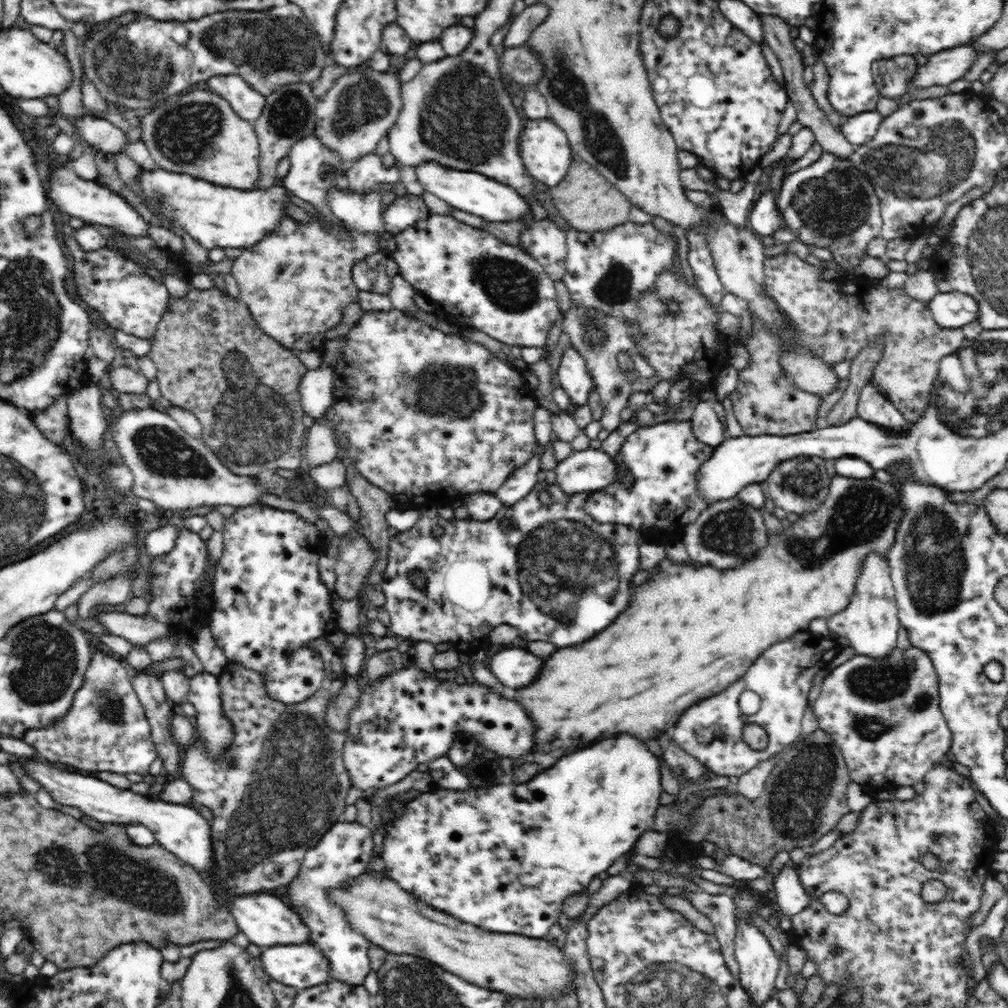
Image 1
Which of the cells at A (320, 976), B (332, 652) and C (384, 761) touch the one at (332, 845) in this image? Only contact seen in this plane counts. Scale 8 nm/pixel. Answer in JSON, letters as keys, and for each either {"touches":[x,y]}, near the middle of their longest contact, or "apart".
{"A":{"touches":[325,958]},"B":{"touches":[307,849]},"C":"apart"}

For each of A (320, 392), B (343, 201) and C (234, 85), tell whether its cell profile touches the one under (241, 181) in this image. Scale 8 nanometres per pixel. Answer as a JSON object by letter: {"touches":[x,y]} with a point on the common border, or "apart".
{"A":"apart","B":"apart","C":{"touches":[230,106]}}

